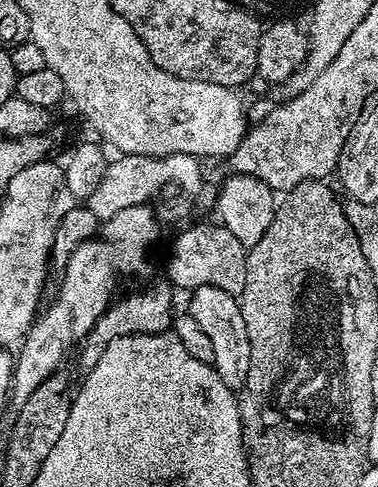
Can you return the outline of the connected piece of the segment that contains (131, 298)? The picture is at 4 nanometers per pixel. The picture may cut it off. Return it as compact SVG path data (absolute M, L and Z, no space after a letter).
M166 282L163 283L155 283L152 287L143 287L140 291L125 296L124 299L116 298L107 311L101 313L101 317L97 317L93 329L89 329L89 333L77 347L77 352L79 351L77 369L80 376L86 377L89 372L93 371L97 361L101 361L101 353L105 353L105 349L109 349L109 345L113 345L113 341L130 335L156 335L167 331L172 326L172 288Z

